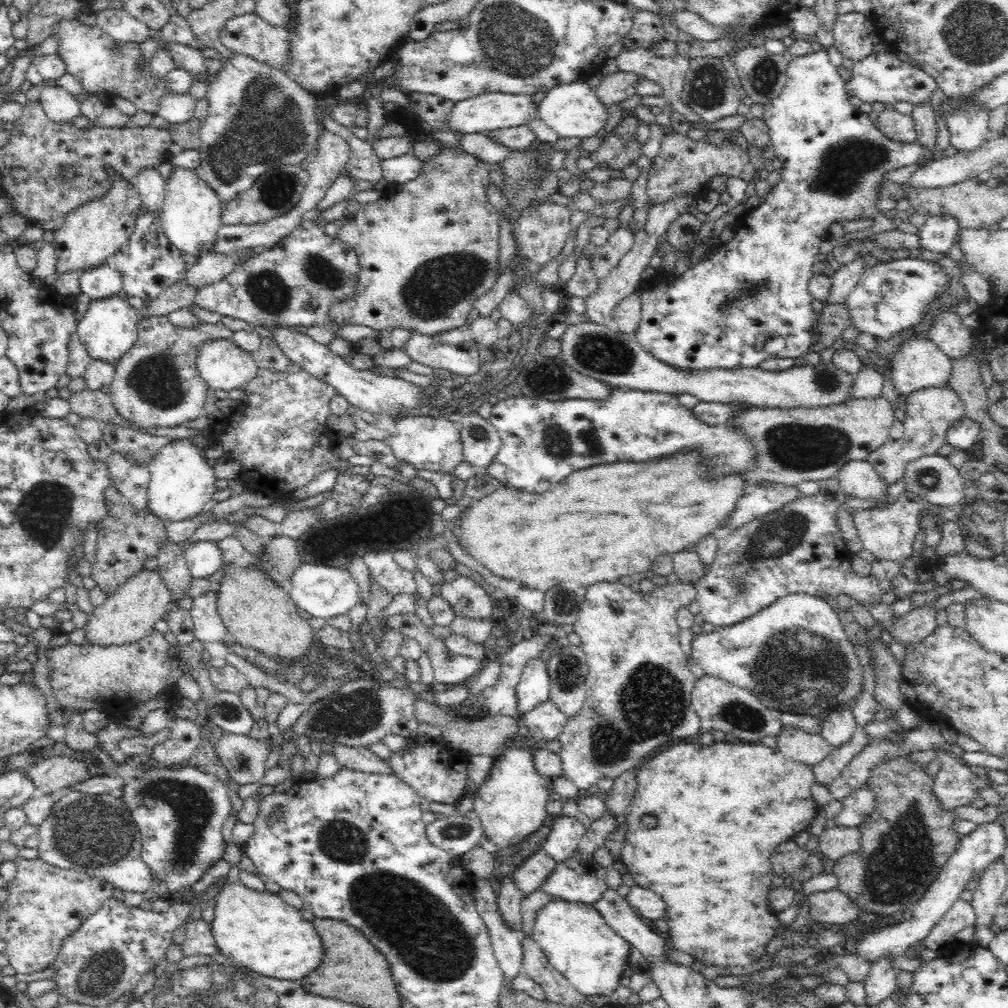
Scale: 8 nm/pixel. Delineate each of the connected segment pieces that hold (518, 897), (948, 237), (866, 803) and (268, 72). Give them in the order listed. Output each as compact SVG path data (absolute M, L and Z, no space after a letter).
M511 876L504 879L502 888L497 894L496 907L506 927L520 934L522 928L521 902L523 896L515 886Z
M950 214L927 217L925 224L919 228L921 247L937 253L948 253L960 229L959 222Z
M867 782L862 784L842 800L842 811L834 819L836 825L847 828L860 826L874 812L875 804L874 791Z
M233 53L217 72L217 77L208 83L205 97L208 98L209 108L206 118L201 122L202 146L198 148L201 163L195 171L216 192L222 205L250 188L264 172L280 165L300 165L304 158L316 151L322 129L317 112L318 99L285 72L270 67L268 63Z

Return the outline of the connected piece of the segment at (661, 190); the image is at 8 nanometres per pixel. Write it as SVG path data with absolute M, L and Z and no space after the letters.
M674 129L670 134L663 134L660 152L650 160L646 194L652 205L662 204L676 195L698 198L700 190L708 180L716 174L736 176L746 182L755 182L756 169L752 167L748 152L740 145L726 143L721 147L705 142L705 140L691 140L686 135L679 134Z

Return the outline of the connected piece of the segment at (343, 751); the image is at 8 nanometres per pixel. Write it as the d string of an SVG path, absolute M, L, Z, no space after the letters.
M330 742L332 754L341 766L360 772L382 772L392 774L392 768L388 763L372 753L366 747L354 747L340 744L339 742Z

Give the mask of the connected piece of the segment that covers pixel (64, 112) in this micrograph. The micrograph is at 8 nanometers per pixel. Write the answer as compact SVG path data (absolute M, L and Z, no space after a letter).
M45 83L41 88L39 101L52 122L70 123L73 118L81 114L79 100L63 87Z

